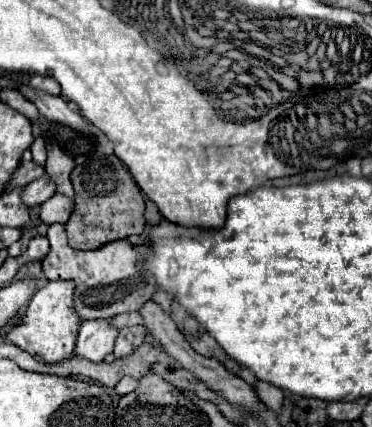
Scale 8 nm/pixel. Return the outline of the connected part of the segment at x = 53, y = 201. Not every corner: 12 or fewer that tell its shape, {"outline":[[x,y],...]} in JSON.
{"outline":[[55,194],[41,204],[45,224],[65,224],[73,200]]}

